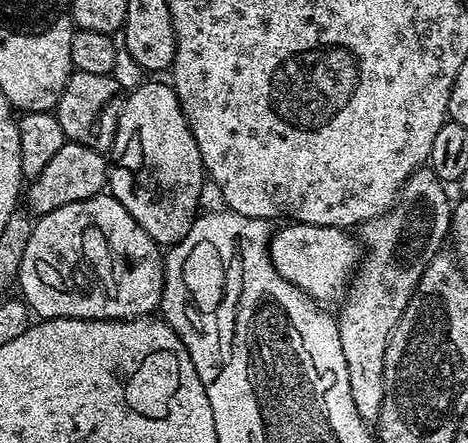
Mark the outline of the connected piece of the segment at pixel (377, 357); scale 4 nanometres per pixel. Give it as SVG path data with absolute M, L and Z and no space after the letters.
M429 166L417 168L406 180L406 185L398 193L398 199L387 212L361 225L360 244L364 255L346 289L336 313L338 333L340 334L340 350L344 350L344 366L348 366L348 386L352 390L352 402L356 402L359 421L377 421L380 406L384 402L384 354L388 350L388 342L396 322L400 322L400 314L408 306L428 262L443 251L442 243L447 243L450 235L450 213L452 200L446 197L447 185L436 178Z

